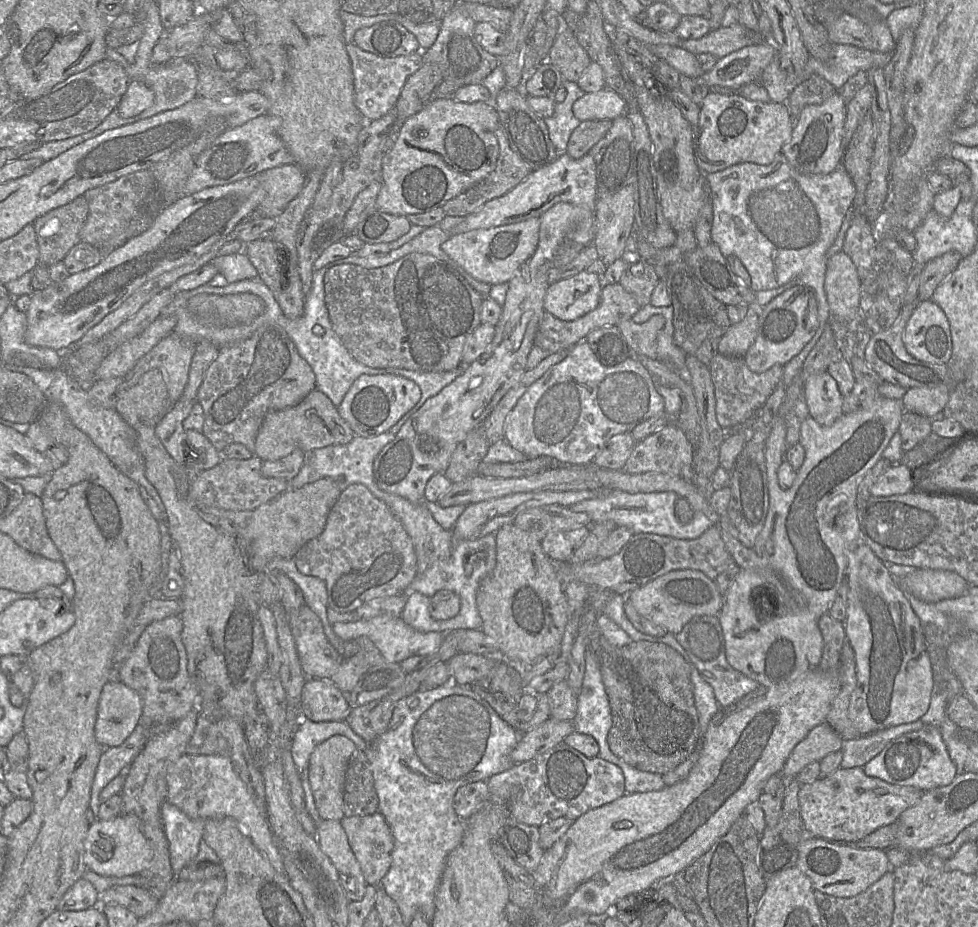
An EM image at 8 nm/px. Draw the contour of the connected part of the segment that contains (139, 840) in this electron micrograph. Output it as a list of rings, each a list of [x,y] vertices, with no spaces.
[[[122,812],[110,820],[89,825],[84,841],[84,862],[87,870],[101,876],[123,877],[138,875],[151,865],[153,851],[141,831],[140,819],[135,814]]]

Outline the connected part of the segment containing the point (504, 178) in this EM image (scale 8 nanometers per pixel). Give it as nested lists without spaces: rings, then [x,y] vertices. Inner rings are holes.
[[[502,127],[496,129],[495,136],[499,146],[495,169],[470,189],[447,201],[442,206],[446,215],[466,217],[486,202],[509,192],[531,173],[531,168],[511,150]]]

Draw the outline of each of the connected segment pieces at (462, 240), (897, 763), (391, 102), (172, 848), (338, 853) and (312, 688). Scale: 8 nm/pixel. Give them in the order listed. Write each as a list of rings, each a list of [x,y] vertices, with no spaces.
[[[540,218],[503,226],[454,234],[442,244],[443,251],[475,279],[489,285],[508,283],[518,268],[535,252],[539,239]]]
[[[925,726],[919,731],[906,733],[892,740],[863,769],[867,776],[880,778],[894,785],[913,786],[924,792],[951,784],[958,775],[956,765],[936,726]]]
[[[354,43],[346,44],[346,51],[353,73],[355,105],[366,121],[378,120],[392,111],[409,77],[423,65],[421,52],[407,56],[382,58],[362,50]]]
[[[168,802],[161,806],[161,819],[169,845],[170,864],[176,878],[199,851],[206,821],[191,819]]]
[[[322,820],[316,831],[316,840],[339,873],[341,885],[349,901],[361,901],[367,882],[338,820]]]
[[[307,678],[301,697],[302,719],[314,722],[346,721],[350,710],[347,695],[335,684]]]

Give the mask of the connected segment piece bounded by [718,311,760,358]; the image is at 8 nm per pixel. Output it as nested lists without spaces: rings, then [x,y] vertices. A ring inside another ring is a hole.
[[[749,313],[739,323],[732,324],[721,337],[718,345],[718,353],[725,356],[743,357],[754,343],[760,315]]]

